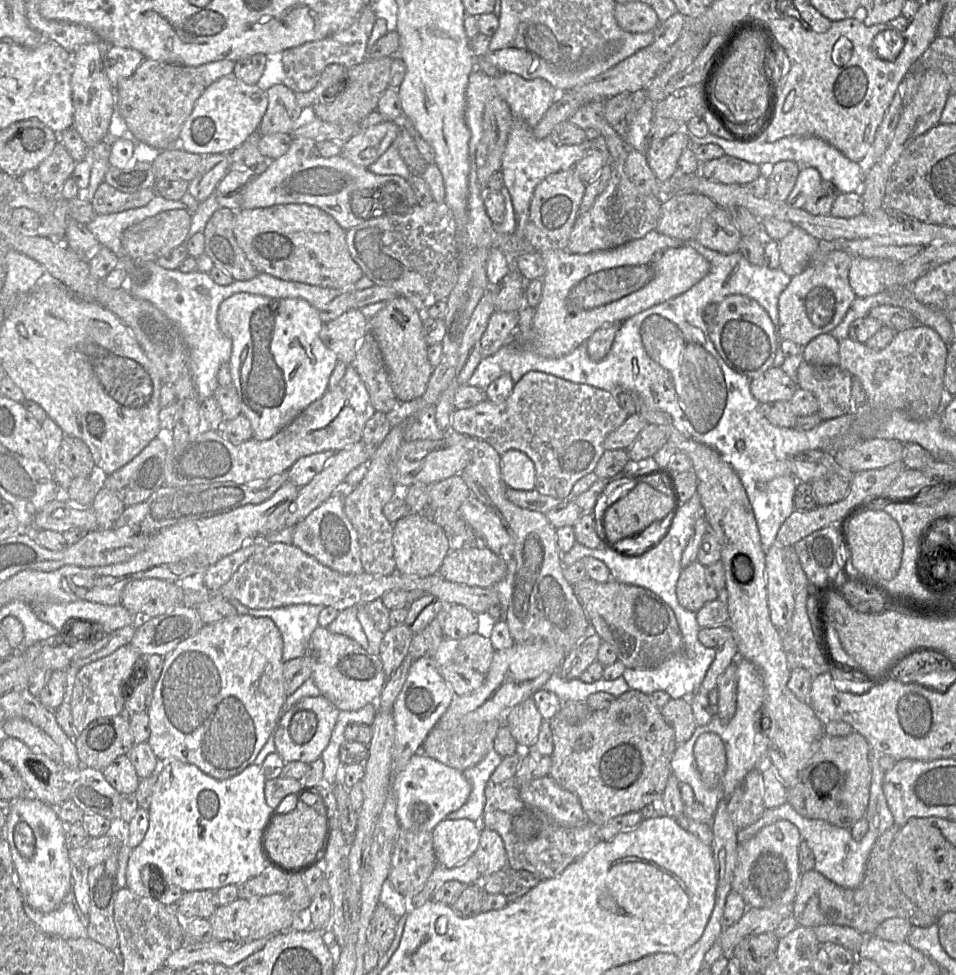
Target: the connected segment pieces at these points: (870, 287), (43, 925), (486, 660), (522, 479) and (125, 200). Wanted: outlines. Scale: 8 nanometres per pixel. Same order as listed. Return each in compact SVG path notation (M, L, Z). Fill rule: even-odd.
M853 257L848 279L856 297L868 297L879 293L884 287L881 260Z
M71 902L63 904L55 911L42 913L28 904L23 904L26 915L47 934L65 939L87 938L88 932L81 923Z
M475 633L457 640L444 638L431 656L436 662L438 671L449 684L454 695L465 696L482 686L494 653L495 649L490 637L487 638Z
M511 449L501 455L500 470L506 486L516 490L535 489L535 467L523 452Z
M104 181L99 185L91 202L96 215L113 214L143 207L156 194L154 188L144 189L135 193L125 193L115 189Z

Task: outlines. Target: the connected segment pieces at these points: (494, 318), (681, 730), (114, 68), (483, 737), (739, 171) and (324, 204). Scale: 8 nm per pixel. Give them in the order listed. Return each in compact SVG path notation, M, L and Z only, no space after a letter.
M494 311L480 340L482 358L494 355L505 344L514 344L518 323L519 311Z
M689 698L670 699L661 709L661 715L673 728L677 745L688 741L693 735L695 722Z
M110 46L104 60L104 69L115 91L115 87L129 77L144 59L145 56L136 49Z
M491 720L482 723L460 724L453 730L443 730L436 723L424 740L420 752L463 772L478 764L488 751L493 749L494 739L501 725L502 720Z
M725 154L702 163L699 173L718 183L746 185L764 173L764 169L766 168Z
M294 137L289 150L281 157L274 159L268 169L257 177L246 187L242 193L241 209L255 209L270 207L277 204L309 204L320 208L321 210L332 216L337 223L344 229L349 230L365 221L363 218L354 214L352 210L351 200L355 192L380 189L379 195L371 198L379 197L380 200L386 192L393 188L411 187L409 180L399 175L378 175L369 171L368 168L357 166L341 155L323 158L312 155L312 148L317 142L307 137Z

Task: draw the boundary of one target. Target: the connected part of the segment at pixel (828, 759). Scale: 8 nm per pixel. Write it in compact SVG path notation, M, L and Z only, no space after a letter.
M856 731L844 737L823 734L816 743L813 754L800 769L795 783L788 788L787 803L806 818L823 820L836 827L850 830L865 816L869 804L871 787L869 753L871 751L867 740Z

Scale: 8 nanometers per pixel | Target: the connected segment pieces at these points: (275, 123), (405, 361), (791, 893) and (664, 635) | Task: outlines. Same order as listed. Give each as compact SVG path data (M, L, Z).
M282 83L270 87L266 94L268 106L258 132L260 135L291 134L295 129L295 122L302 112L302 107L297 103L295 92Z
M397 296L369 320L369 331L377 341L391 388L401 401L411 401L425 392L433 367L427 357L428 344L423 336L423 321L410 300Z
M779 820L738 844L731 887L743 897L748 908L791 908L802 875L798 861L801 842L798 828L788 820Z
M588 577L574 584L573 590L589 620L590 630L614 648L617 660L626 668L657 667L666 658L681 651L682 633L676 617L652 591L613 579L599 583Z

